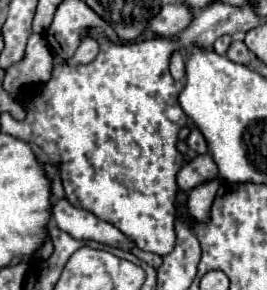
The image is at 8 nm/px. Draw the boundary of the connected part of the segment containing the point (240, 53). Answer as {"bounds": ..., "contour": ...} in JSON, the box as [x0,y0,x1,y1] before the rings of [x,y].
{"bounds":[226,42,250,64],"contour":[[[232,42],[226,56],[232,60],[232,62],[240,62],[240,64],[248,64],[250,62],[250,50],[246,48],[244,42]]]}

